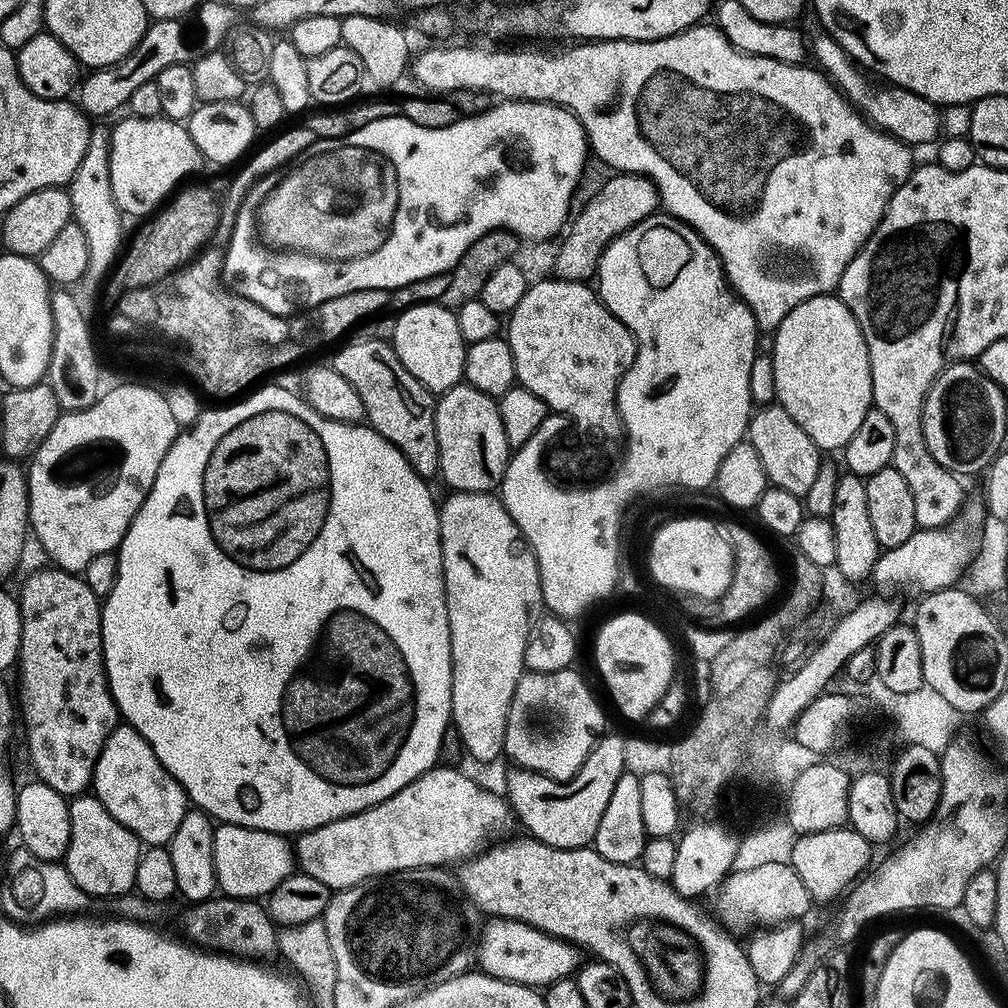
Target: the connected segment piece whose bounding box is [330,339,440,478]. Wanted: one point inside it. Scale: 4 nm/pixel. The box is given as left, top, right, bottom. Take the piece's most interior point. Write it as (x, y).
(400, 408)

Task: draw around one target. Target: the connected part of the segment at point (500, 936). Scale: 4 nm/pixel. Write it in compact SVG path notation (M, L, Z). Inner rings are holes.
M489 919L483 925L478 937L478 964L487 975L492 976L495 980L509 980L511 984L527 984L528 987L537 990L554 984L564 977L571 977L581 967L580 956L582 956L581 949L576 945L517 920Z

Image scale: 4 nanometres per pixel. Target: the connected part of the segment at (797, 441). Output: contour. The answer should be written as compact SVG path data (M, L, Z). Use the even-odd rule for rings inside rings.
M783 406L761 407L748 421L746 440L758 450L771 487L790 490L790 494L801 498L808 493L822 463L822 449Z

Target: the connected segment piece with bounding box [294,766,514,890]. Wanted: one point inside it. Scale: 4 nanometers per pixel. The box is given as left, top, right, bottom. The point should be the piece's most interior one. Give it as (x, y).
(443, 816)

